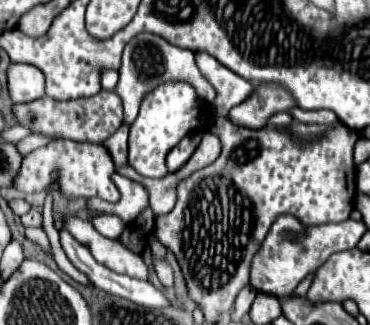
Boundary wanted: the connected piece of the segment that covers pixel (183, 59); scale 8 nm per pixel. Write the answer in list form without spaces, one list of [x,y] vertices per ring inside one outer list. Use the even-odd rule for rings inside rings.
[[[141,32],[135,38],[131,38],[123,50],[123,58],[121,58],[121,68],[119,68],[119,82],[115,86],[115,94],[121,98],[123,102],[123,110],[125,110],[125,118],[123,124],[117,128],[115,134],[111,134],[107,140],[103,140],[103,146],[107,148],[107,152],[111,154],[115,166],[121,166],[127,162],[127,136],[129,136],[129,126],[133,124],[133,120],[137,118],[137,110],[139,104],[143,100],[143,96],[147,94],[147,90],[151,92],[155,86],[167,82],[167,80],[185,80],[189,84],[195,86],[197,94],[207,102],[213,104],[215,100],[215,88],[207,82],[207,78],[203,78],[203,74],[199,72],[193,52],[185,50],[185,48],[177,48],[169,42],[165,42],[165,38],[157,36],[157,34],[149,34],[149,32]]]

